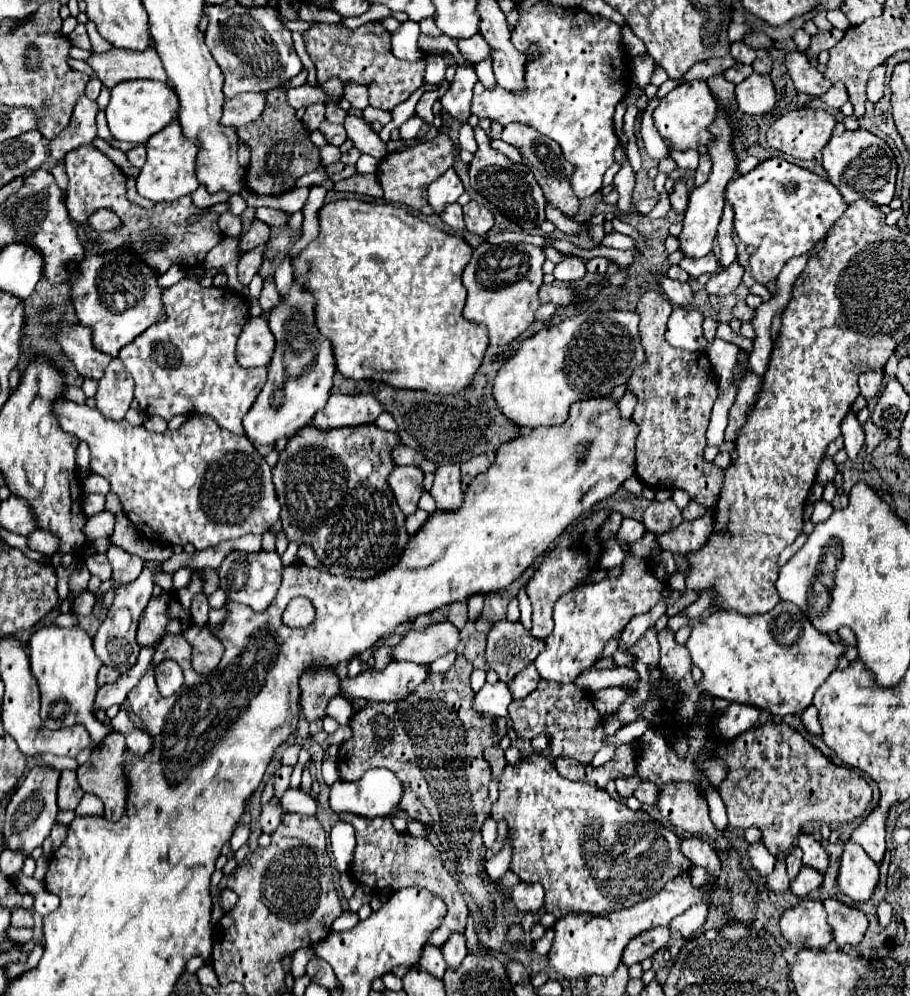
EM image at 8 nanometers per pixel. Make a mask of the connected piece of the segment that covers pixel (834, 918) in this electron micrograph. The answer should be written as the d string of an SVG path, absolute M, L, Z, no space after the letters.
M826 899L824 905L828 909L828 925L832 927L836 945L840 949L860 945L860 941L866 933L866 927L868 927L866 915L858 909L846 907L844 903L840 903L836 899Z

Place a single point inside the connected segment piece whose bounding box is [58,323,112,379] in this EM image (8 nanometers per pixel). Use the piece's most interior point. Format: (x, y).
(76, 340)

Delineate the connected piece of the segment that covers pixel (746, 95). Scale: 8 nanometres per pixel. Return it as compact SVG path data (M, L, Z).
M752 73L736 85L738 109L748 115L766 115L776 107L776 89L768 75Z

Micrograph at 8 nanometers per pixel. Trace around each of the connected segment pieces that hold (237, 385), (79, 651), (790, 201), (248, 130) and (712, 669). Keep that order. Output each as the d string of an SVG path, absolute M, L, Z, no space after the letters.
M182 279L176 285L164 291L164 305L168 319L164 323L156 323L156 327L148 327L140 339L128 343L118 353L118 359L130 371L136 381L136 399L140 401L140 409L150 415L160 415L170 421L174 415L184 411L196 411L214 417L220 427L240 435L244 433L242 419L260 395L266 385L268 367L244 369L236 361L236 341L242 331L242 325L248 321L248 301L228 289L228 287L202 287L194 279Z
M52 625L42 627L32 635L28 643L28 653L30 653L32 675L36 677L40 693L42 693L40 715L42 715L44 727L62 729L62 727L72 727L80 723L88 729L92 745L96 747L112 729L100 723L94 715L94 697L98 691L96 675L102 661L96 657L92 649L90 635L80 627L72 627L72 629L62 629Z
M772 157L748 175L732 179L726 187L726 199L734 207L738 239L754 247L748 267L752 279L762 285L776 279L788 259L810 251L818 239L826 237L826 231L848 207L830 181L780 157Z
M272 89L268 91L268 99L266 99L266 107L260 115L260 119L248 123L248 125L242 125L238 131L240 131L240 139L242 143L246 143L250 149L252 149L252 163L246 171L246 185L258 193L258 195L280 195L280 193L286 193L290 189L296 187L296 181L304 175L304 173L310 173L314 171L318 165L320 165L320 151L318 147L310 141L310 133L308 129L304 127L302 121L296 119L294 115L294 109L288 107L286 99L284 99L284 91L280 89Z
M780 601L770 613L762 613L762 615L746 617L736 611L712 613L700 619L692 627L686 647L692 655L692 663L700 667L704 673L700 689L708 691L710 695L722 697L730 703L740 701L740 703L756 705L780 717L788 713L804 711L812 703L814 691L838 667L838 655L844 653L842 645L836 645L826 635L820 635L812 627L808 617L794 603L788 603L788 601Z

